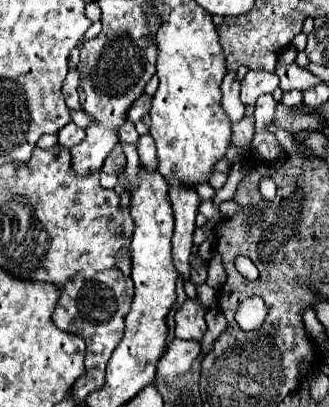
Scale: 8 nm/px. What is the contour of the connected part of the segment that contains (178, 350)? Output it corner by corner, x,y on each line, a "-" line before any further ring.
173,338
173,342
169,344
165,356
159,360
155,386
157,384
173,384
173,380
177,376
191,370
191,364
199,356
199,352
201,352
199,342
191,342
191,340
185,342
185,340

